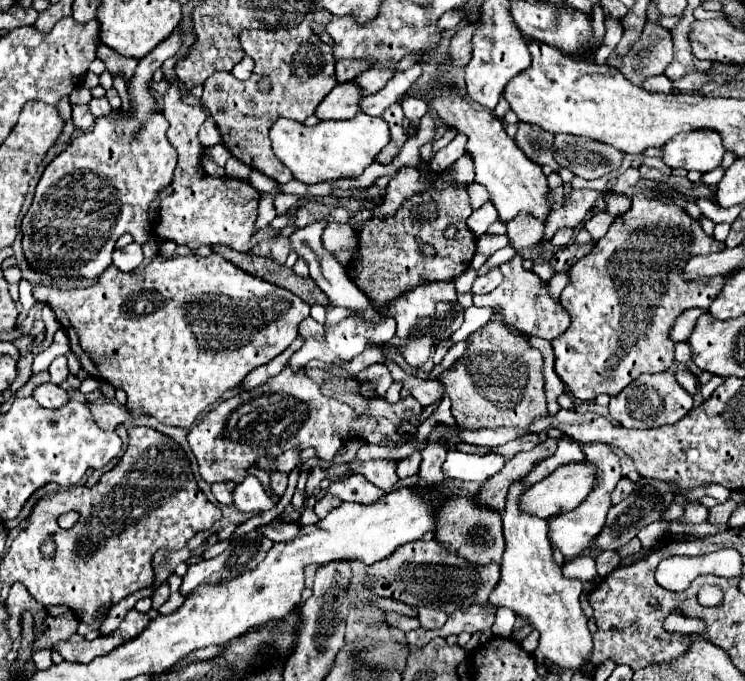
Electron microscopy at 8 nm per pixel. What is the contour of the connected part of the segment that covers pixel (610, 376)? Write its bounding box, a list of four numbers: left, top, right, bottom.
[551,190,725,402]

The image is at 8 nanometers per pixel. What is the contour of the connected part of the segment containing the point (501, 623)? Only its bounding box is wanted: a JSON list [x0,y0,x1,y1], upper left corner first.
[491,607,515,636]

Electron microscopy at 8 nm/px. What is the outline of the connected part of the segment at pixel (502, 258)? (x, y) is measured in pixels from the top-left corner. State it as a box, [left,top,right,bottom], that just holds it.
[477,246,516,276]

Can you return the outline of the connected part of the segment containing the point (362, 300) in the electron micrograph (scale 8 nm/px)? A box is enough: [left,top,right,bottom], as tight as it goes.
[289,220,381,322]

